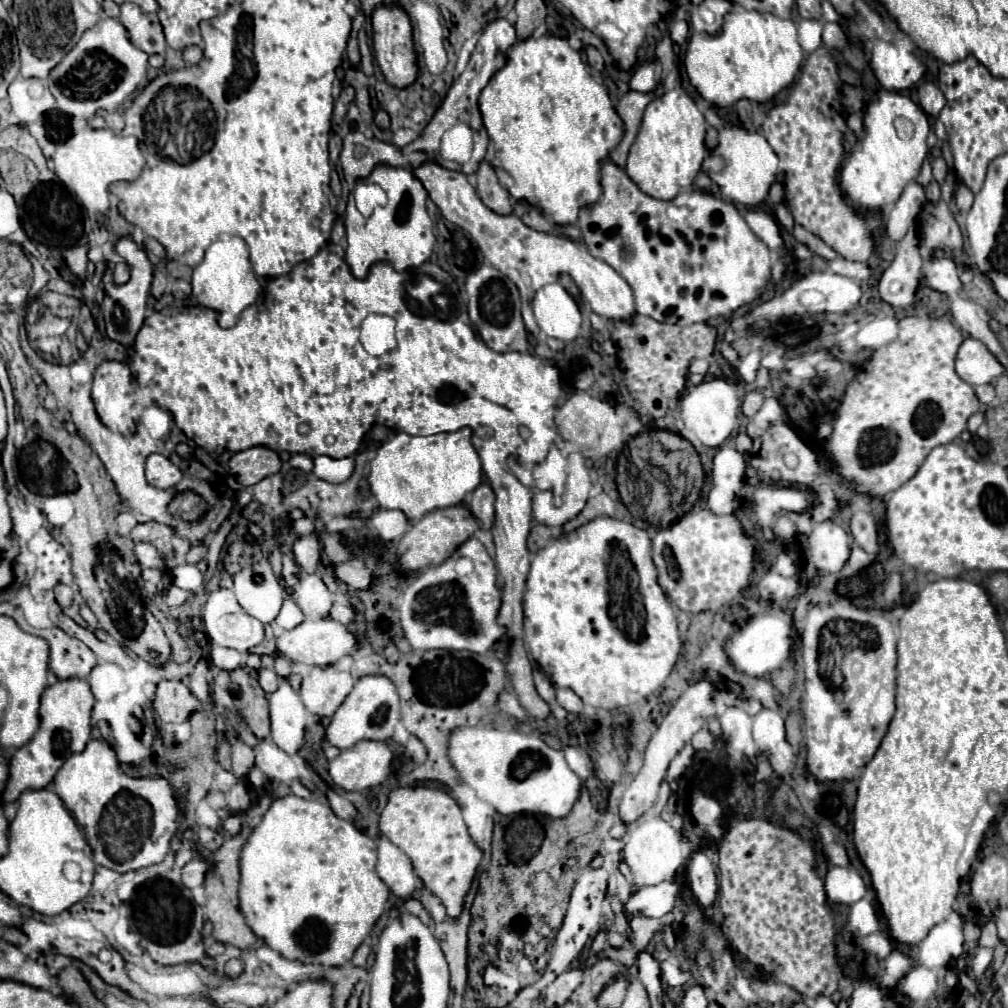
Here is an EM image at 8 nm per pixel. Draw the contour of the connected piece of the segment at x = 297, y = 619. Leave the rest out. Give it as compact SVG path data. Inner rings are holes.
M285 591L285 598L283 598L283 604L281 604L281 610L279 610L277 618L271 624L264 624L266 625L265 637L275 643L277 633L292 630L305 620L313 620L313 618L305 618L305 614L301 612L301 608L293 600L291 593L288 594Z

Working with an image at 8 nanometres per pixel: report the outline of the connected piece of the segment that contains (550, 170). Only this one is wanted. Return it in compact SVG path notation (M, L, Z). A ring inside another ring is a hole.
M551 34L517 40L505 56L505 66L483 88L479 112L495 146L497 160L515 180L509 188L511 198L541 210L557 226L579 226L581 208L595 204L603 194L599 178L601 164L625 134L623 120L615 112L607 88L595 82L583 52L571 48L567 38Z

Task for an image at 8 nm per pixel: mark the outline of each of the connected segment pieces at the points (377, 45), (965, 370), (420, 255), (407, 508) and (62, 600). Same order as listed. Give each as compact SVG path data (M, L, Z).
M381 6L373 12L373 48L375 60L385 76L385 80L395 88L405 88L413 84L417 78L415 66L415 52L413 52L413 38L411 38L411 22L405 12L395 6Z
M965 338L955 360L955 370L961 380L971 386L989 384L993 378L1005 374L999 360L975 338Z
M379 164L373 168L371 176L367 178L373 184L379 184L385 192L389 202L385 206L375 208L375 212L365 218L353 200L347 204L347 264L355 278L367 278L369 270L377 262L389 262L397 272L407 272L411 268L419 268L425 264L433 252L435 236L433 236L433 222L427 214L427 192L423 184L413 176L409 168L395 168Z
M461 428L433 436L397 432L377 450L367 482L381 508L401 510L413 522L435 508L455 506L481 484L481 460L471 444L471 430Z
M57 584L57 586L55 586L55 598L57 598L57 602L61 604L61 608L67 608L67 606L71 604L71 600L73 600L73 592L71 592L69 586Z

